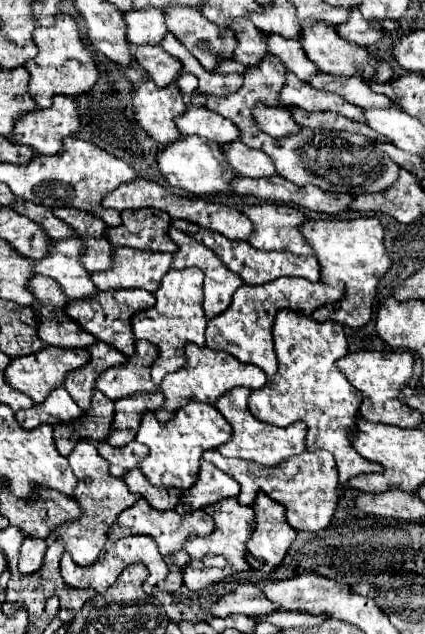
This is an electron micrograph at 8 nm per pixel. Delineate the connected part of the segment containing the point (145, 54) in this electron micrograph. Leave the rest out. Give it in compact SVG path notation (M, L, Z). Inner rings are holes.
M141 46L137 48L135 58L139 66L143 66L151 74L157 86L169 86L175 82L177 76L185 72L183 64L175 56L165 52L161 46Z

